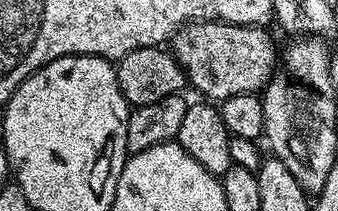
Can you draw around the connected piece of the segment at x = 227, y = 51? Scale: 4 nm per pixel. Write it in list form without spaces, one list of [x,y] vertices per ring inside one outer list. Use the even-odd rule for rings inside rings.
[[[202,20],[195,24],[186,24],[183,28],[179,29],[174,39],[171,41],[170,48],[174,53],[176,60],[179,61],[180,65],[184,67],[187,83],[191,85],[191,87],[193,84],[193,86],[196,87],[202,95],[204,95],[201,97],[207,98],[212,102],[223,102],[225,100],[229,100],[231,96],[237,96],[238,94],[246,94],[247,92],[253,94],[259,93],[265,88],[265,86],[267,86],[269,80],[272,79],[272,74],[278,67],[278,44],[276,48],[275,42],[272,41],[271,34],[264,31],[268,30],[265,30],[260,26],[251,28],[250,26],[246,26],[245,24],[223,24],[223,22],[220,20]]]

